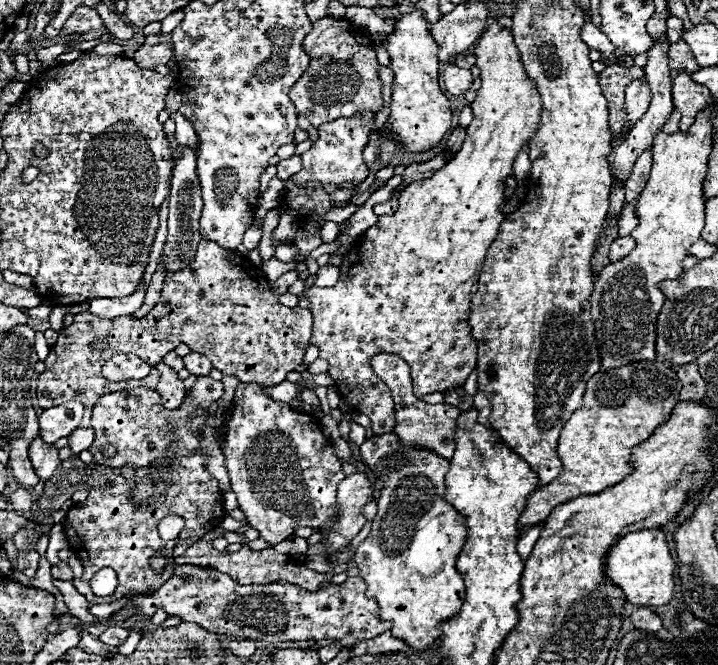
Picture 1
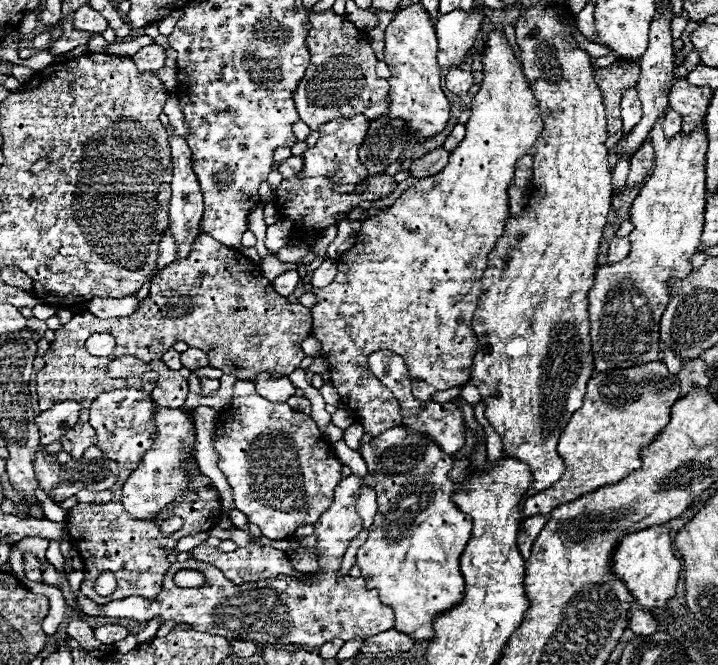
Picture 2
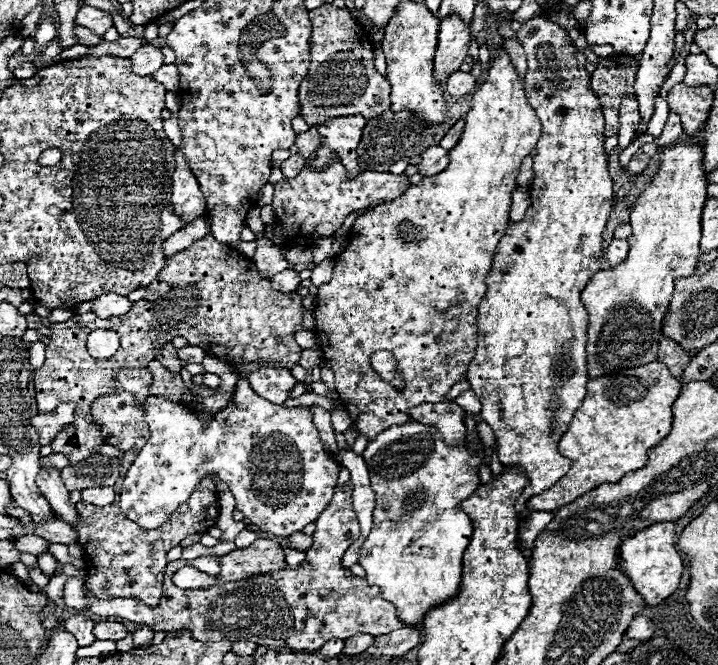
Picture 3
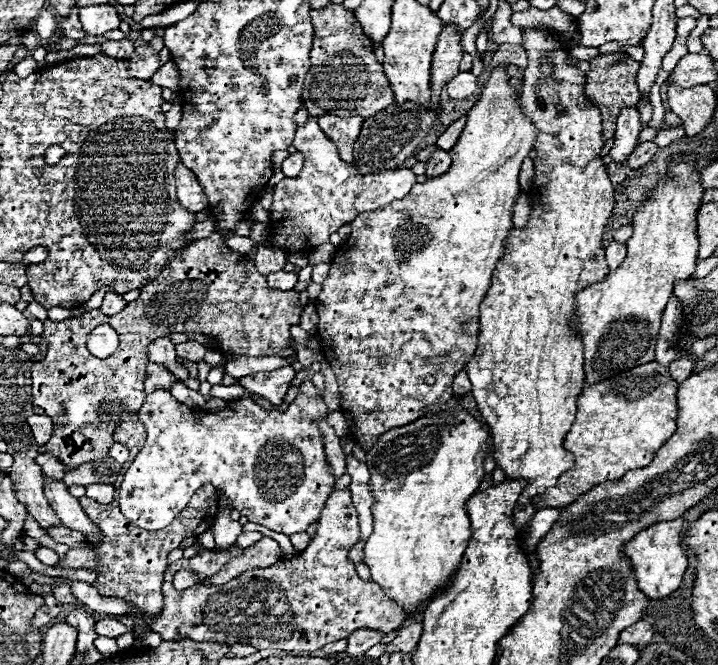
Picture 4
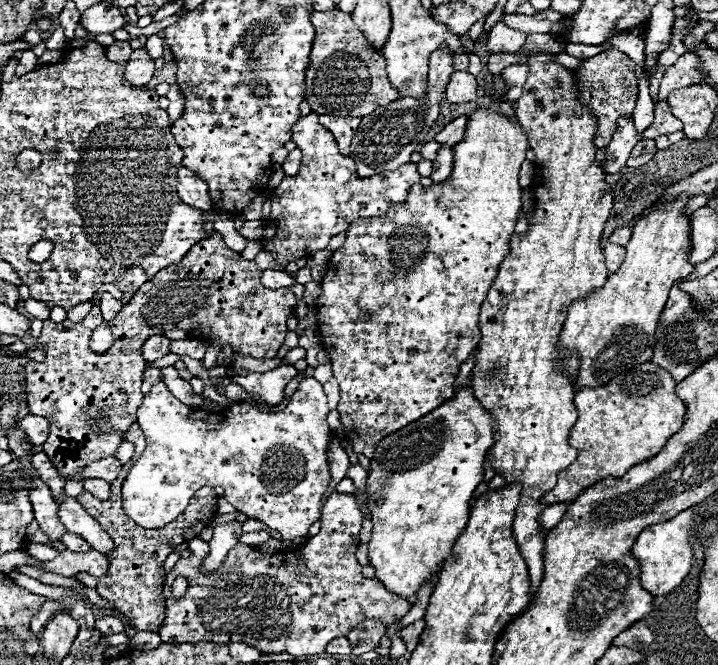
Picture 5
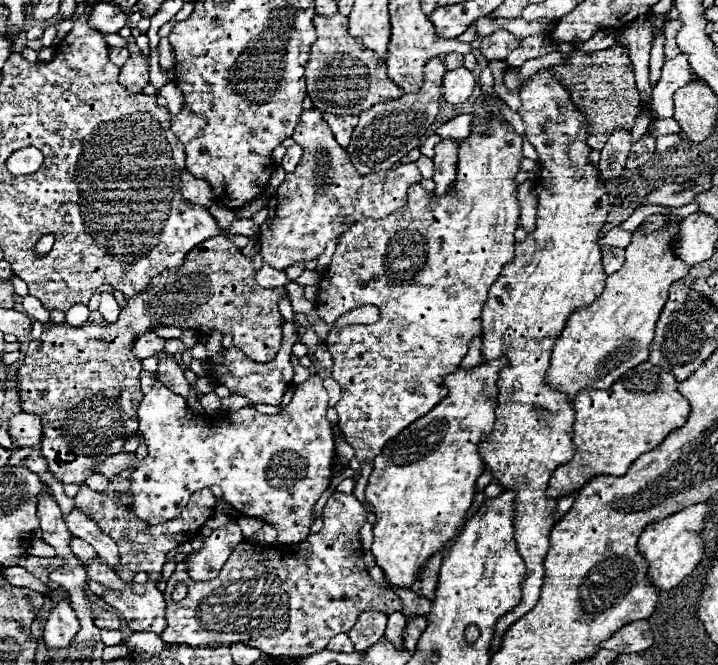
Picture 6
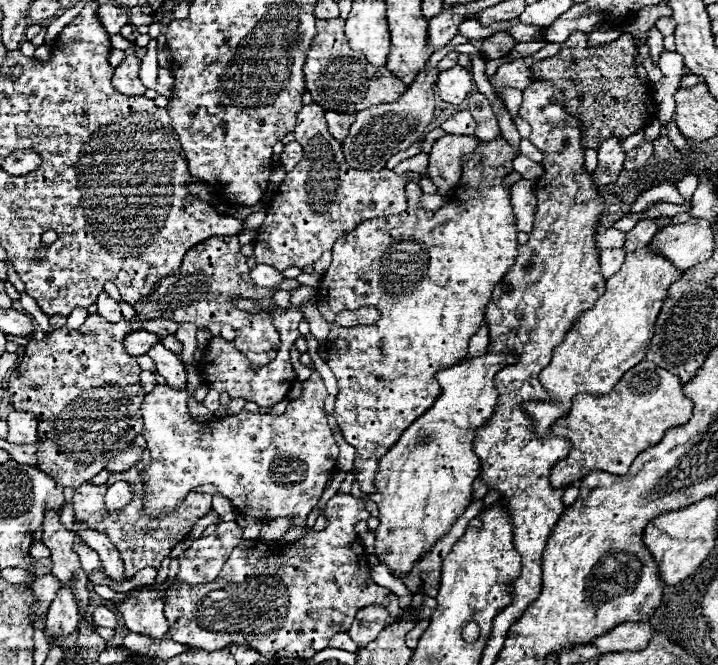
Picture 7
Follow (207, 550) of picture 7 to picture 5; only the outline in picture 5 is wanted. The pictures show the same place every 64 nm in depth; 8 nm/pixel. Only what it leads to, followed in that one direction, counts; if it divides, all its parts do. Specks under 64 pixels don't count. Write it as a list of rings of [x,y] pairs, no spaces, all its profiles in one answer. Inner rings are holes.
[[[226,522],[214,526],[214,536],[210,540],[210,554],[204,558],[202,572],[214,572],[214,568],[220,568],[222,560],[226,558],[228,550],[238,544],[238,538],[242,536],[242,524],[240,522]]]

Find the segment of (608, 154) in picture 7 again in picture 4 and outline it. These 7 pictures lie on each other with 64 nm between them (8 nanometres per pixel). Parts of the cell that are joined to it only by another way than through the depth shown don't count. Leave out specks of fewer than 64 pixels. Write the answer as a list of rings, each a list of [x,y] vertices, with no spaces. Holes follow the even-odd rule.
[[[636,106],[622,108],[616,120],[616,134],[614,134],[614,146],[610,150],[610,160],[622,164],[628,158],[628,154],[634,150],[640,132],[642,126],[640,126],[638,108]]]

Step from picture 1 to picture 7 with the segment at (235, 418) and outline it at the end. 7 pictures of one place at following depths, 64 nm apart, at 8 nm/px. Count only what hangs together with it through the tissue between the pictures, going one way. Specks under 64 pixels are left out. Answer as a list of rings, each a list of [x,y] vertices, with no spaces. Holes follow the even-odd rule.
[[[312,372],[312,376],[308,380],[302,382],[302,394],[298,398],[294,398],[286,412],[276,416],[276,414],[260,414],[260,412],[248,412],[248,410],[242,410],[240,414],[234,414],[234,416],[224,416],[220,422],[216,420],[210,420],[210,422],[194,422],[194,418],[188,414],[188,406],[186,406],[186,398],[188,398],[188,390],[176,390],[176,388],[170,388],[166,384],[156,384],[156,388],[144,396],[142,400],[142,406],[140,406],[140,414],[142,414],[142,420],[144,420],[144,428],[142,428],[142,436],[146,438],[146,444],[148,444],[148,450],[150,450],[150,464],[144,468],[142,472],[142,484],[144,484],[144,504],[142,504],[142,510],[150,516],[150,518],[160,518],[160,516],[168,516],[172,512],[176,512],[178,504],[186,498],[188,492],[192,492],[196,486],[204,486],[204,484],[214,484],[222,496],[226,496],[242,514],[246,516],[252,516],[252,518],[258,518],[262,522],[270,522],[270,520],[276,520],[276,518],[288,518],[290,520],[290,530],[284,534],[284,540],[288,542],[296,542],[300,540],[306,532],[306,520],[308,520],[308,514],[312,512],[312,508],[318,504],[332,472],[334,472],[334,466],[336,466],[336,458],[338,458],[338,446],[336,446],[336,440],[332,436],[332,430],[328,426],[328,420],[326,420],[326,414],[324,414],[324,402],[326,402],[326,388],[324,388],[324,382],[320,378],[318,372]]]

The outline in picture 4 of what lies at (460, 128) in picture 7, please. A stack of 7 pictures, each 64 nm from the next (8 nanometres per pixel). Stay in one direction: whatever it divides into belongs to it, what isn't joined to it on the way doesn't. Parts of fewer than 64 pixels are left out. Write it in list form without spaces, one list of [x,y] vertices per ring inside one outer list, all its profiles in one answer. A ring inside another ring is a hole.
[[[466,116],[464,118],[458,118],[452,126],[448,126],[448,130],[438,138],[438,148],[442,148],[442,150],[450,150],[454,144],[456,144],[456,140],[460,138],[460,134],[462,134],[462,128],[464,128],[464,124],[466,124]]]

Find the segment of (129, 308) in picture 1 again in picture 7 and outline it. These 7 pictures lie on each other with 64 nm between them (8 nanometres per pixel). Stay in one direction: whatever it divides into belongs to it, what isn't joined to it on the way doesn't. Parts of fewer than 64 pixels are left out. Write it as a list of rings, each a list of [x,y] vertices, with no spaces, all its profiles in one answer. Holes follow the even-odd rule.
[[[102,292],[102,294],[98,296],[96,304],[98,304],[98,314],[100,314],[102,318],[106,318],[108,322],[112,322],[112,324],[114,324],[114,322],[122,320],[120,304],[118,304],[114,298],[110,298],[106,292]]]

